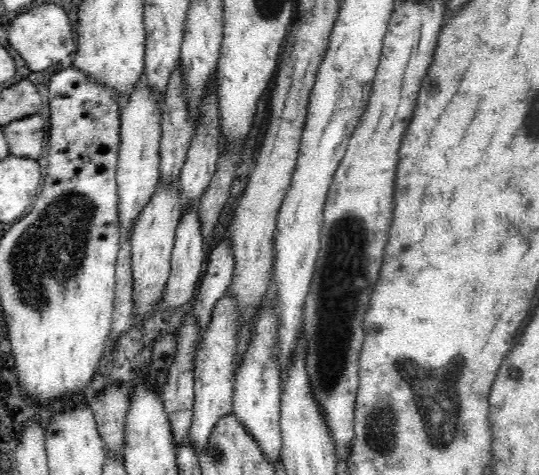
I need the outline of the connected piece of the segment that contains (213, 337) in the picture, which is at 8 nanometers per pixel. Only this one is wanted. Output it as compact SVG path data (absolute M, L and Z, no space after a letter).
M225 292L217 300L217 304L213 308L213 316L211 316L211 322L209 322L209 326L205 330L203 342L198 342L201 343L201 350L197 352L193 366L195 408L188 436L190 436L192 448L196 450L197 457L202 456L203 450L206 449L206 445L210 442L215 426L218 426L219 420L232 413L232 398L234 395L233 374L235 374L233 356L236 354L234 348L236 332L236 302Z

